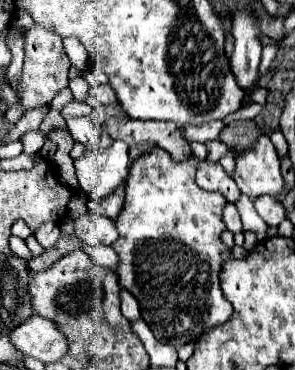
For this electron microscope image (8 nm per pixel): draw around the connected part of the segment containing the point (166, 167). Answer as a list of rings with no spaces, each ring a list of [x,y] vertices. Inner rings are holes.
[[[161,148],[143,154],[131,164],[125,186],[125,208],[119,214],[119,220],[115,218],[115,224],[119,224],[119,238],[113,244],[113,250],[119,256],[119,282],[137,298],[141,318],[153,330],[155,338],[175,348],[197,340],[211,328],[225,324],[231,316],[231,304],[225,300],[219,280],[223,262],[231,256],[221,240],[221,234],[227,230],[221,220],[227,200],[221,198],[219,192],[205,192],[197,186],[197,164],[201,164],[197,156],[185,160],[185,164],[177,164],[171,160],[169,152],[161,152]]]

